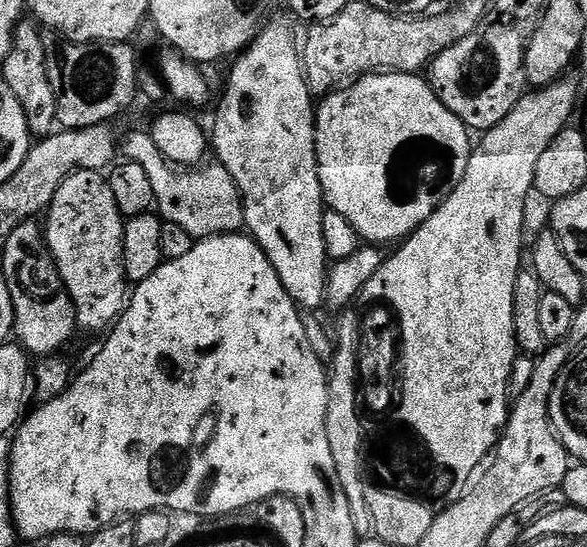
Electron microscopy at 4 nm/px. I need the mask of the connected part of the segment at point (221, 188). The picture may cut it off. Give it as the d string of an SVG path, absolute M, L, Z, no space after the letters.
M148 132L134 135L125 146L123 143L122 154L127 161L142 164L146 176L150 176L159 217L164 222L178 224L178 228L186 228L193 240L212 238L216 234L235 234L245 229L244 204L230 172L226 172L224 166L204 164L189 170L177 168L162 152L158 152L158 144L154 144Z

